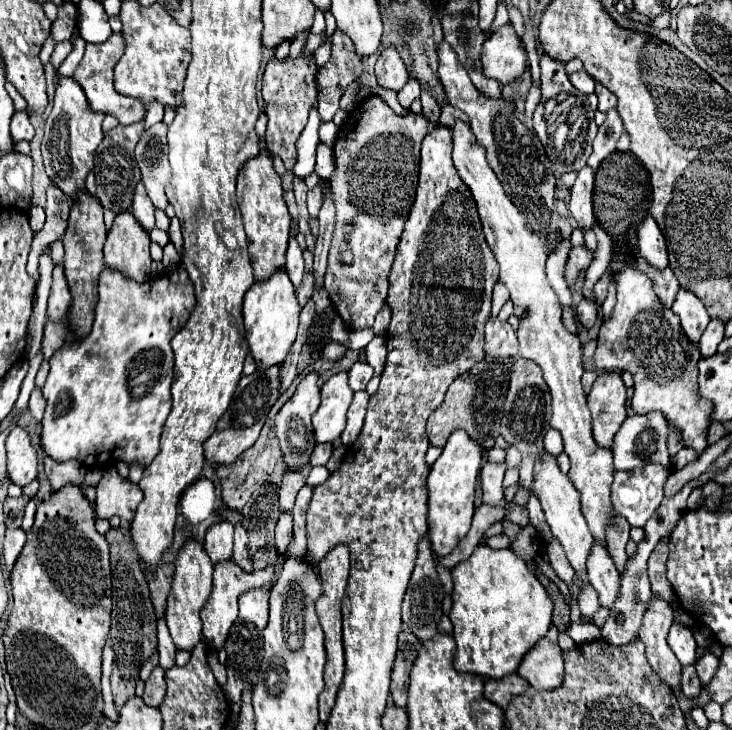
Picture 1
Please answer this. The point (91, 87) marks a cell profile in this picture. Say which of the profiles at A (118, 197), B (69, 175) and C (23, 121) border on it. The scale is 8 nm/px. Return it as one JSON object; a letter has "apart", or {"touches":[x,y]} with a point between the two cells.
{"A":{"touches":[131,124]},"B":{"touches":[86,97]},"C":"apart"}

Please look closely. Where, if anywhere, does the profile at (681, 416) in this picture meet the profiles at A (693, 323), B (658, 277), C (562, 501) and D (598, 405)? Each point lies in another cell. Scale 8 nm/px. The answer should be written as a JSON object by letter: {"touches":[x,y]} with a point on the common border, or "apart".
{"A":{"touches":[682,329]},"B":{"touches":[652,286]},"C":"apart","D":{"touches":[611,371]}}

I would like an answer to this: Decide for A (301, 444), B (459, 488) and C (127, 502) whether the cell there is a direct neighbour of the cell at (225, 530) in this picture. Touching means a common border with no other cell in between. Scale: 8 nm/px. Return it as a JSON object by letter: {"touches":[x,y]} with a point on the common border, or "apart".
{"A":"apart","B":"apart","C":"apart"}

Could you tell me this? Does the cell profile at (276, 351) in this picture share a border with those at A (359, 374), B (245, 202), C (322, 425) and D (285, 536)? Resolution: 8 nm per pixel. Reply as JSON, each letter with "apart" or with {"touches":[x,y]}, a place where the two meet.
{"A":"apart","B":{"touches":[270,275]},"C":"apart","D":"apart"}

